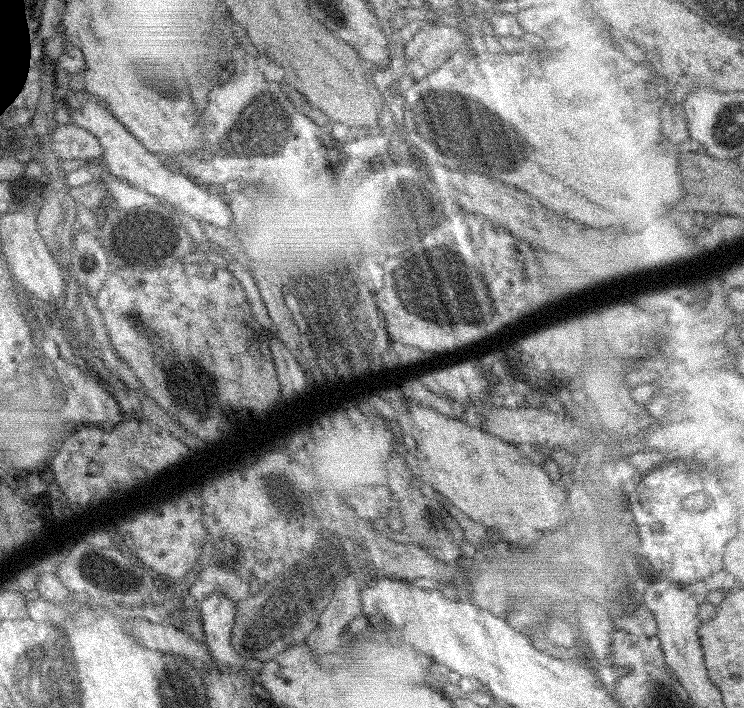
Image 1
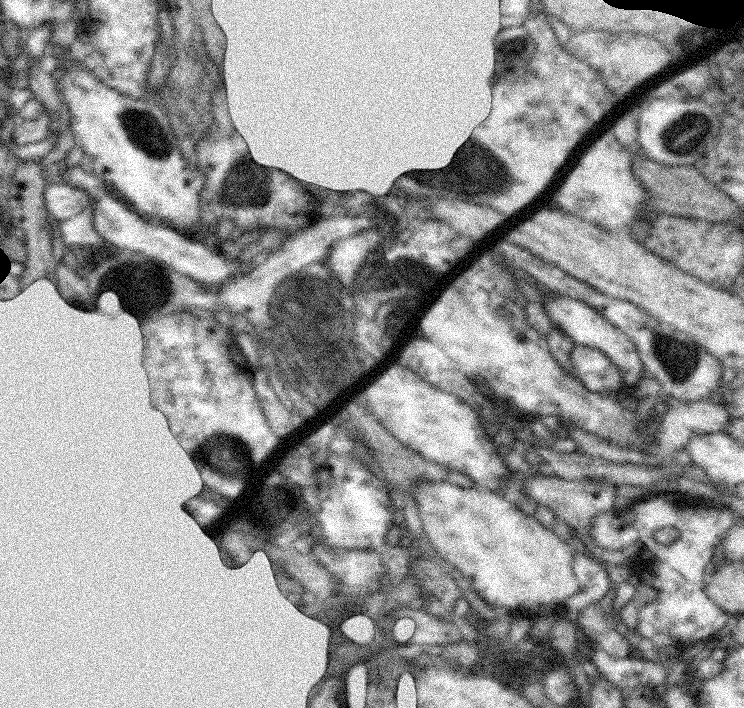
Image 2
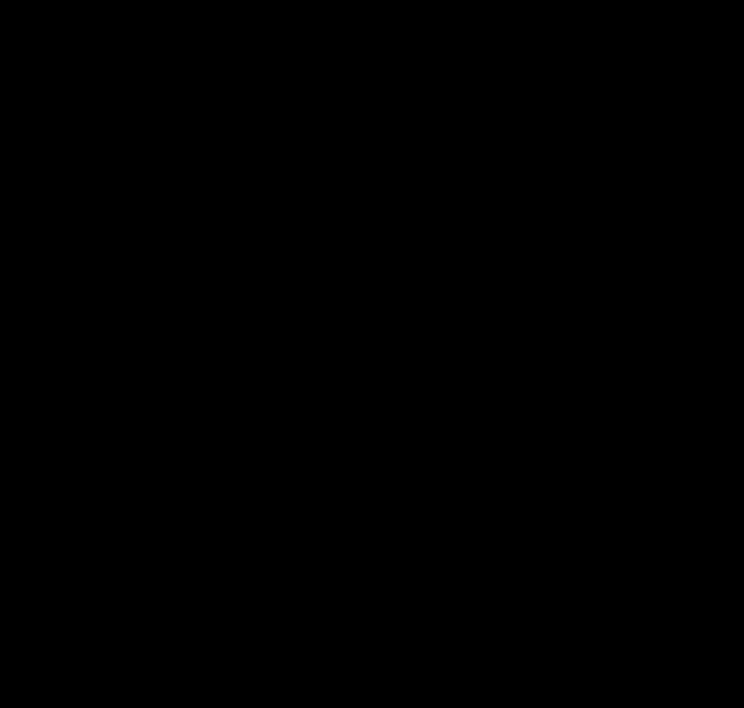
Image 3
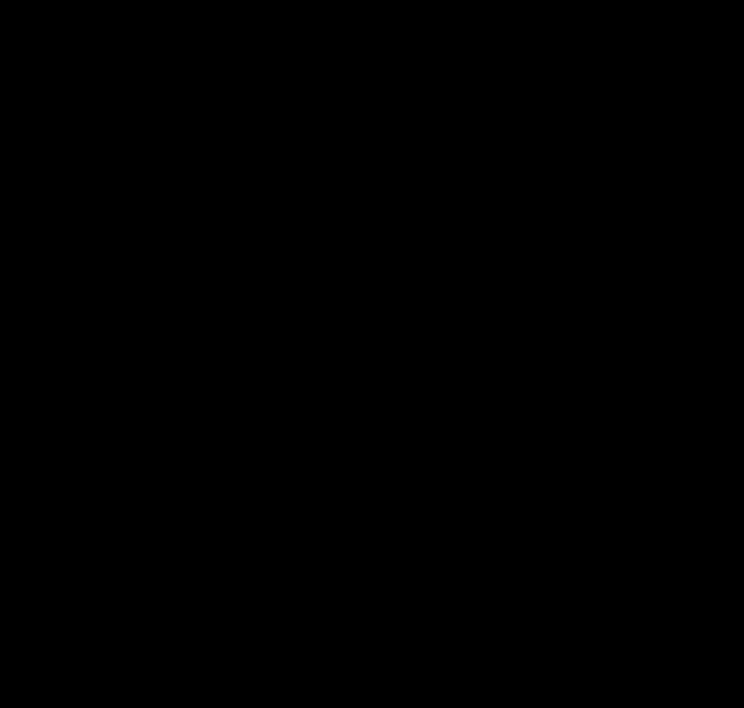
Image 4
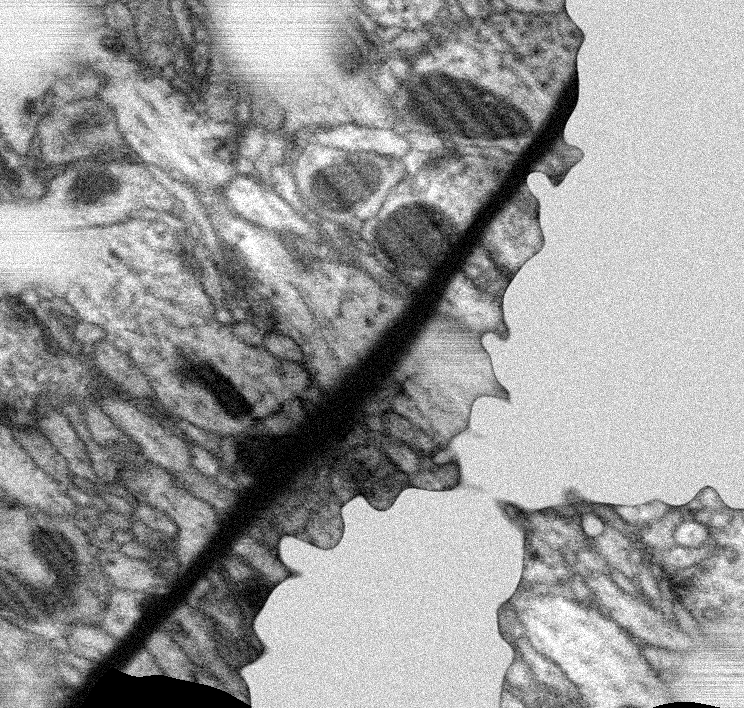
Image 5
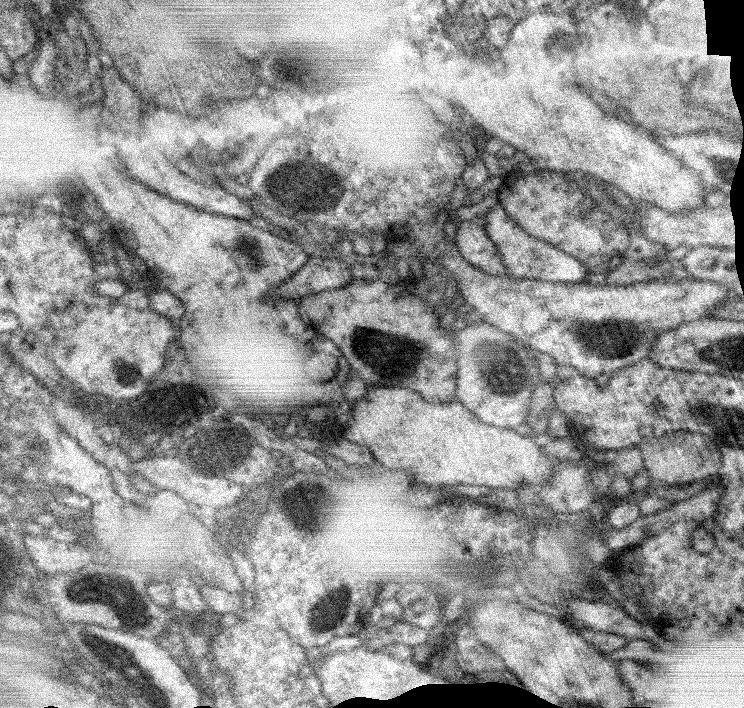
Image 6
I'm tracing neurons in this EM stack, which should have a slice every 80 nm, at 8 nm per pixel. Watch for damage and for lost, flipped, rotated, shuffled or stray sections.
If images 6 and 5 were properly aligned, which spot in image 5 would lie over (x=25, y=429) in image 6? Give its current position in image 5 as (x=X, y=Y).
(x=115, y=446)

